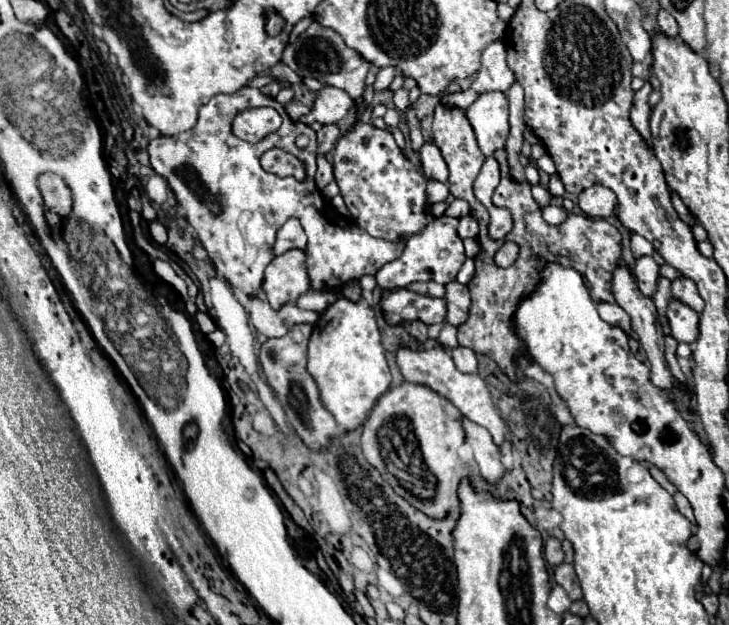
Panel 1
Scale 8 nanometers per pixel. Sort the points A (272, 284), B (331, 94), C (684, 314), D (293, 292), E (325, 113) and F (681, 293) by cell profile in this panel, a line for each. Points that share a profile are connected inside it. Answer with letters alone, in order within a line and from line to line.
A D
B E
C
F

